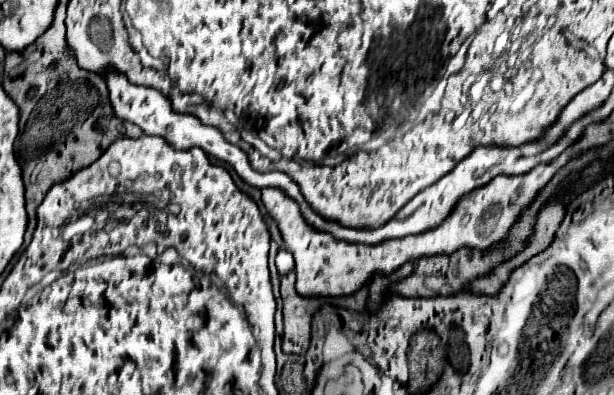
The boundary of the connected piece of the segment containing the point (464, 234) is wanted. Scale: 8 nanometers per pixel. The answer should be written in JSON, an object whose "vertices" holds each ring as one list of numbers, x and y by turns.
{"vertices":[[567,147,553,161,539,163,525,175,497,175,489,183,485,183,479,189,473,189,471,193,461,197,459,203,449,211,449,215,437,227,427,229,417,235,385,239,377,245,339,241,339,239,331,237,331,233,319,231,319,229,307,225,307,221,303,219,303,215,299,211,297,201,287,197,281,189,275,189,275,187,261,189,261,201,263,201,265,209,269,211,269,215,277,221,283,243,295,259,297,291,305,297,309,297,309,295,333,295,333,297,351,295,363,283,367,283,375,271,389,275,391,271,395,271,399,265,403,265,409,259,419,259,419,257,437,255,437,253,453,253,463,245,487,249,489,245,505,239,515,217,523,211,525,205,531,203,531,199,553,177,553,173,557,173,569,161,569,153,571,153,571,147]]}

